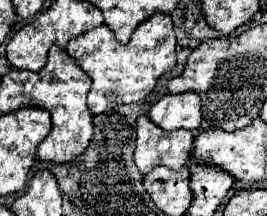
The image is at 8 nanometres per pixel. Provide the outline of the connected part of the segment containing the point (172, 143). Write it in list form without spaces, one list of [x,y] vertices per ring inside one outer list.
[[[140,116],[136,122],[136,150],[134,160],[142,174],[148,174],[156,166],[168,166],[178,170],[188,164],[192,148],[192,132],[172,130],[164,132],[154,126],[146,116]]]

